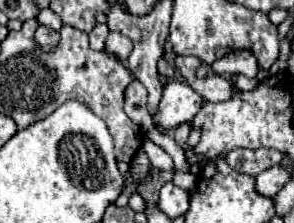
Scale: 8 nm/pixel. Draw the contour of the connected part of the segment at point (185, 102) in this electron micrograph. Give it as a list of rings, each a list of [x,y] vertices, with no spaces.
[[[172,80],[164,86],[164,96],[158,106],[158,114],[154,116],[154,124],[164,126],[166,130],[174,130],[182,122],[190,122],[202,108],[204,98],[192,90],[186,82]]]

